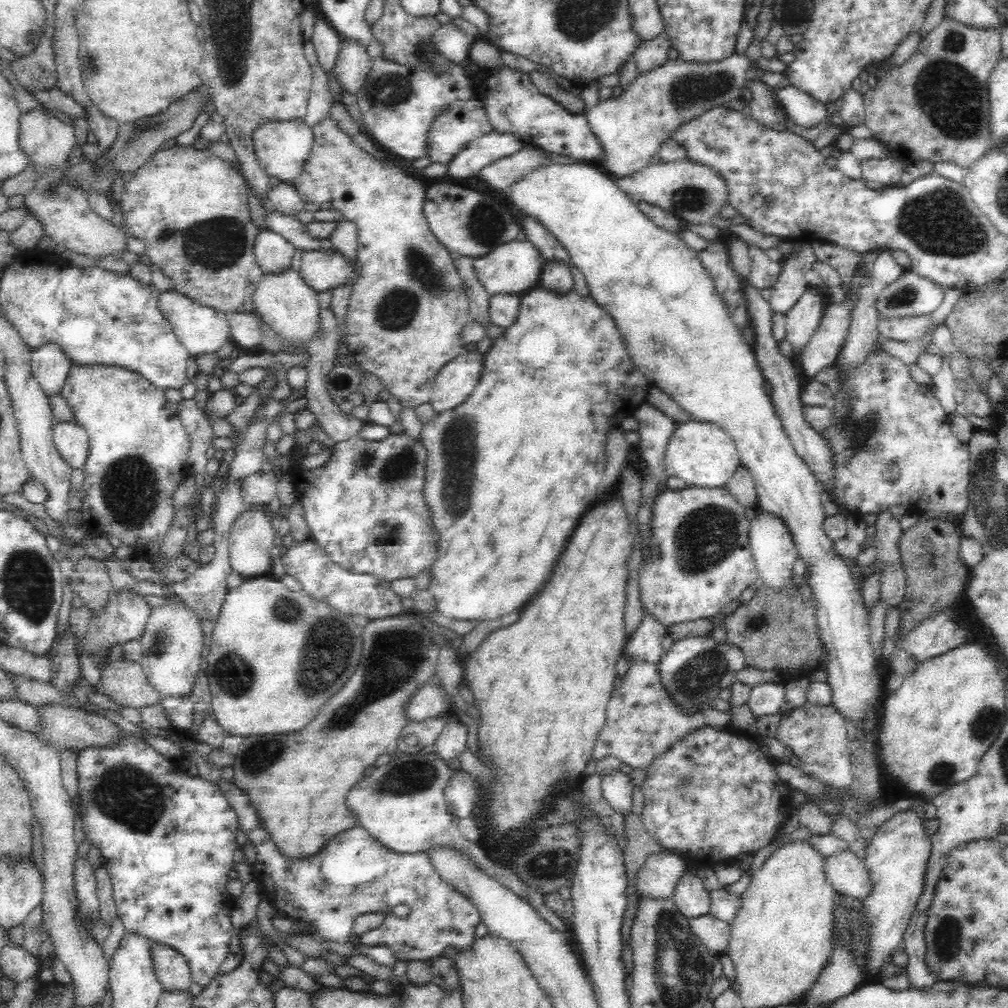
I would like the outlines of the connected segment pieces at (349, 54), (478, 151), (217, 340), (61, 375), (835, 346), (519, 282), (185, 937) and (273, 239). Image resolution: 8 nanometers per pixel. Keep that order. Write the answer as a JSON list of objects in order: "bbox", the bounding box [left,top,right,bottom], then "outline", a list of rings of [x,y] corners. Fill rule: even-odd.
[{"bbox":[334,33,372,97],"outline":[[[340,33],[338,37],[340,52],[334,73],[343,91],[357,97],[358,93],[362,93],[365,78],[372,70],[371,58],[362,43],[356,43],[354,39]]]},{"bbox":[446,131,525,178],"outline":[[[494,131],[471,140],[450,160],[446,176],[466,178],[474,176],[488,163],[518,152],[525,144],[514,133]]]},{"bbox":[157,289,230,356],"outline":[[[175,289],[160,292],[157,303],[162,314],[164,314],[164,318],[172,325],[178,340],[186,347],[191,356],[216,353],[221,346],[230,341],[229,315],[218,312],[210,306],[198,304],[194,299],[188,298]]]},{"bbox":[31,343,72,398],"outline":[[[44,343],[31,351],[31,370],[33,371],[34,378],[44,389],[47,398],[54,396],[54,394],[61,394],[71,366],[72,361],[70,361],[68,353],[62,351],[62,347],[58,343]]]},{"bbox":[795,290,853,377],"outline":[[[853,290],[842,304],[828,303],[825,312],[802,354],[795,362],[804,376],[815,377],[824,366],[834,366],[844,346],[853,310]]]},{"bbox":[473,236,545,294],"outline":[[[523,236],[497,246],[492,252],[481,257],[474,257],[473,269],[488,294],[516,294],[526,292],[539,286],[540,276],[545,260],[538,249]]]},{"bbox":[77,732,239,989],"outline":[[[121,732],[119,739],[107,747],[84,747],[77,750],[77,779],[79,811],[82,819],[82,828],[85,838],[91,847],[98,848],[106,862],[110,879],[112,879],[112,895],[117,907],[117,914],[124,925],[125,932],[144,934],[152,942],[158,942],[162,946],[170,946],[174,951],[182,954],[188,961],[191,980],[196,982],[202,989],[217,976],[218,967],[230,954],[229,944],[233,936],[234,925],[231,923],[230,912],[235,903],[234,898],[229,895],[226,885],[229,882],[228,873],[235,868],[232,859],[234,850],[239,848],[236,844],[236,833],[239,829],[236,811],[230,807],[226,795],[220,790],[219,785],[212,783],[200,775],[191,776],[186,773],[182,758],[166,759],[158,753],[151,743],[144,741],[136,734],[125,734]]]},{"bbox":[253,228,295,274],"outline":[[[264,228],[256,235],[253,251],[263,274],[270,274],[290,267],[295,248],[278,232]]]}]

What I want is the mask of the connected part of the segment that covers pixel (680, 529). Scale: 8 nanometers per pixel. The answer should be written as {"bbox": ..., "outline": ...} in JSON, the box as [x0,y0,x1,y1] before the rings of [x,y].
{"bbox":[638,486,759,630],"outline":[[[688,486],[682,489],[666,488],[664,492],[660,493],[653,502],[650,523],[650,528],[652,528],[652,542],[650,542],[650,545],[656,551],[657,557],[650,562],[643,562],[642,560],[640,572],[638,573],[639,597],[645,612],[649,612],[652,618],[656,619],[662,624],[663,628],[668,630],[670,626],[678,624],[678,622],[714,617],[718,612],[722,612],[722,608],[728,606],[732,600],[736,600],[748,585],[754,584],[759,578],[759,572],[752,551],[750,551],[750,538],[748,537],[748,534],[750,534],[750,521],[746,517],[745,508],[730,494],[725,486],[716,488]]]}

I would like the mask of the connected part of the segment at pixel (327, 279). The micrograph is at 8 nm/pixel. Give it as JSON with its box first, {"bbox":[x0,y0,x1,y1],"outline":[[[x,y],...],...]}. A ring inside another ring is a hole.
{"bbox":[299,247,358,292],"outline":[[[330,247],[306,249],[301,254],[299,273],[308,286],[322,292],[354,281],[358,266],[352,266],[341,252]]]}

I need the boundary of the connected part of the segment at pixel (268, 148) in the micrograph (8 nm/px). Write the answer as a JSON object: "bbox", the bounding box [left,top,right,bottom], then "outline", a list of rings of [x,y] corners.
{"bbox":[253,118,313,185],"outline":[[[304,118],[289,121],[264,121],[253,132],[255,155],[268,176],[276,176],[280,181],[293,185],[294,179],[301,173],[306,157],[313,148],[313,129],[306,125]]]}

